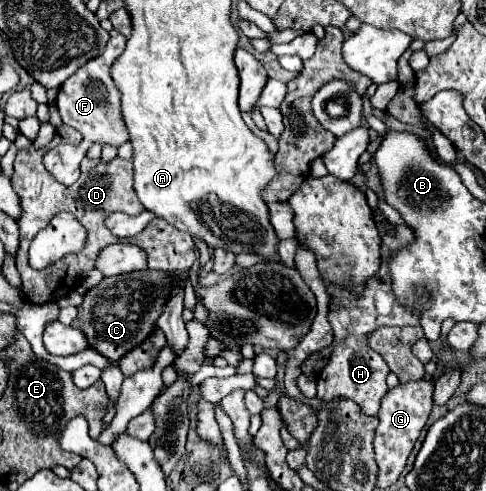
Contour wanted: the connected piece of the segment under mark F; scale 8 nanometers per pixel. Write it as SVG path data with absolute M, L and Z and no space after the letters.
M110 32L110 42L106 46L106 52L84 66L80 66L62 86L56 98L56 106L60 110L62 122L68 126L74 126L82 134L82 142L78 144L80 150L88 150L92 142L100 144L124 144L128 142L128 130L124 128L124 120L120 118L120 92L116 90L116 84L112 82L110 68L112 62L124 52L126 38L118 32Z

